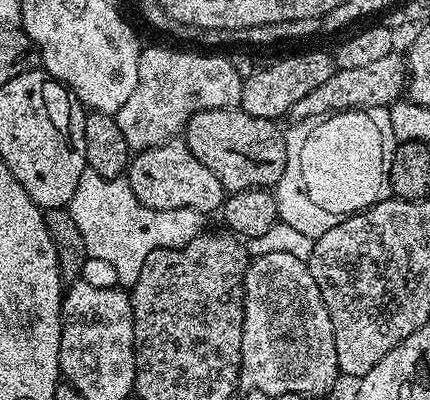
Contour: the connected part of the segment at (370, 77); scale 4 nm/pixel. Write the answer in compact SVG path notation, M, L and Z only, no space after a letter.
M400 54L382 57L368 65L356 69L337 69L319 89L311 89L303 101L295 101L291 115L294 120L317 119L332 115L335 111L354 109L385 109L402 98L407 87L407 63Z

